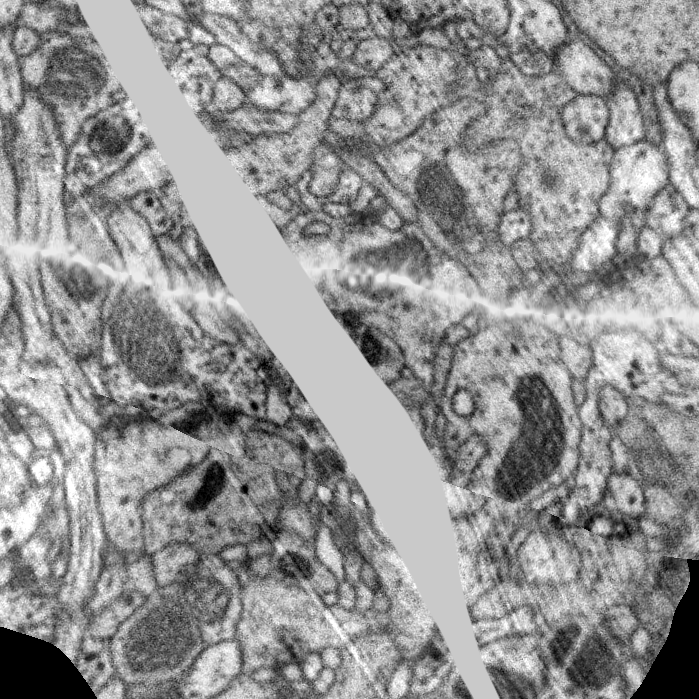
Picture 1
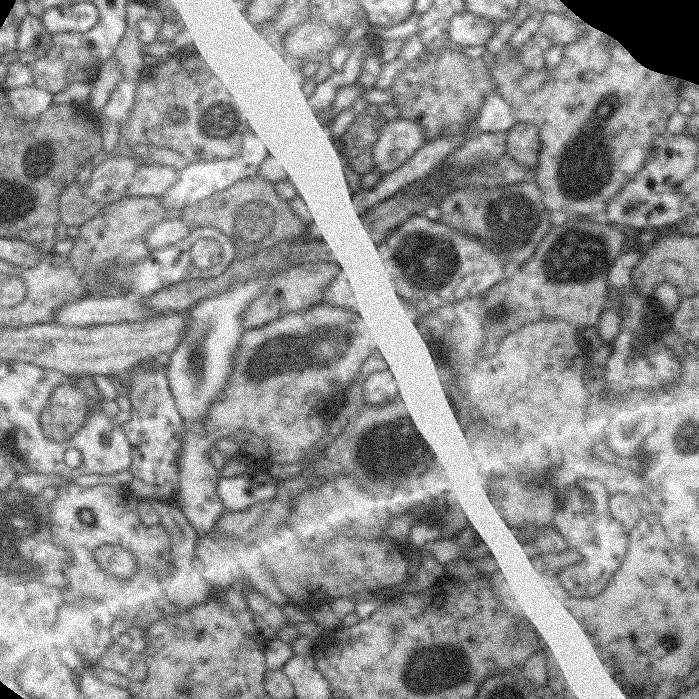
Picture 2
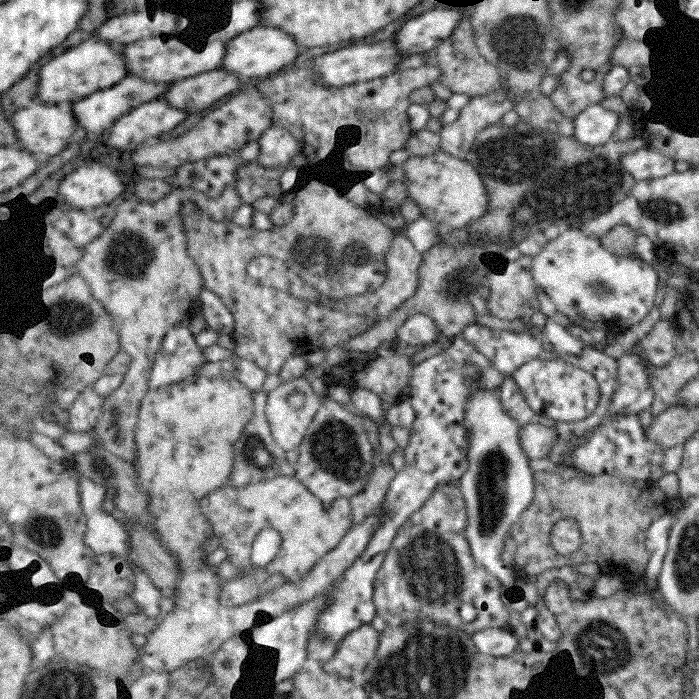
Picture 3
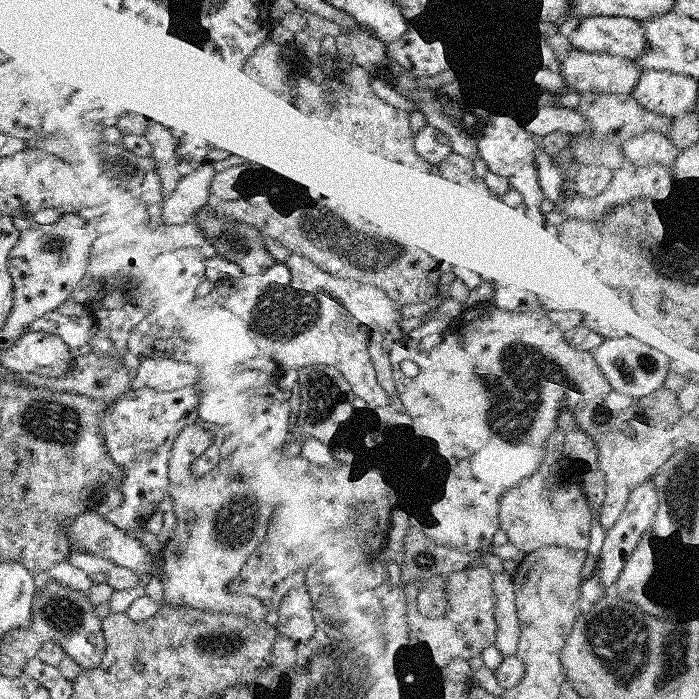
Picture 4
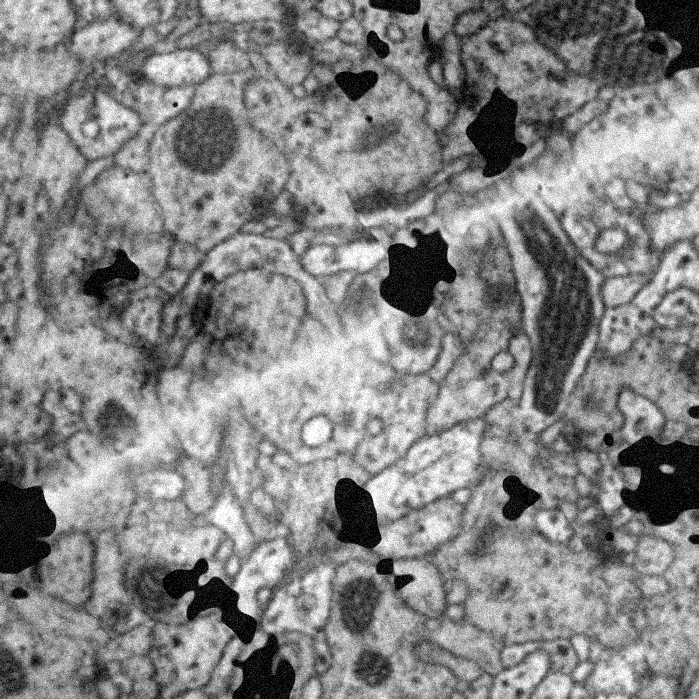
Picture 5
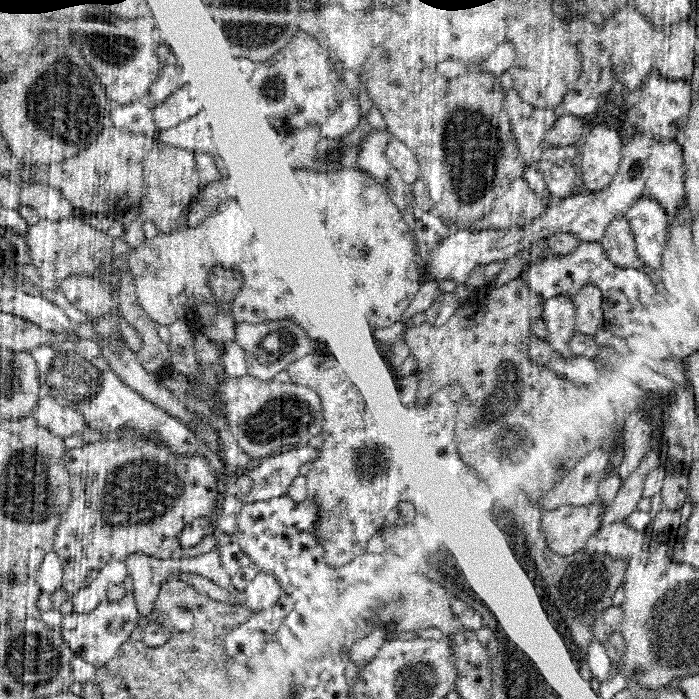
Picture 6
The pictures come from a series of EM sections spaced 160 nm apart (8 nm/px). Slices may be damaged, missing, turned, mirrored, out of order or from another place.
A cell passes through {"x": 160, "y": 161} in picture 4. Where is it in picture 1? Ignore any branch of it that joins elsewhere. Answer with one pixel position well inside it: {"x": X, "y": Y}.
{"x": 268, "y": 163}

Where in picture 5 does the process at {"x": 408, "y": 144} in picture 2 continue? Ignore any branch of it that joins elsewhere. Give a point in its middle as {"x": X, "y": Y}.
{"x": 555, "y": 525}

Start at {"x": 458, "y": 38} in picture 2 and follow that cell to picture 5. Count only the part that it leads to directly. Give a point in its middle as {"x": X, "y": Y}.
{"x": 512, "y": 689}

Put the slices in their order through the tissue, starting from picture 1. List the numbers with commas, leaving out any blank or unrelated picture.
1, 4, 6, 3, 5, 2

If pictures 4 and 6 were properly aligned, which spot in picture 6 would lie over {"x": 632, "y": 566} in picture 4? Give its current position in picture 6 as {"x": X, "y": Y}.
{"x": 142, "y": 98}

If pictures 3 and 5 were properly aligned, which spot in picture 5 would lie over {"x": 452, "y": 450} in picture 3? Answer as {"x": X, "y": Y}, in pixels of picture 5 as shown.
{"x": 516, "y": 308}

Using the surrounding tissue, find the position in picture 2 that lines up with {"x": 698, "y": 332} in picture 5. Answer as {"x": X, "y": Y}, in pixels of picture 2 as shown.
{"x": 117, "y": 234}

